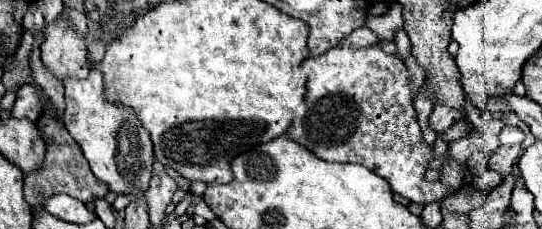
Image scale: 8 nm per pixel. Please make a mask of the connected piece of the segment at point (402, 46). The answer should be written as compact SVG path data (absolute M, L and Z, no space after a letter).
M403 30L397 32L395 44L397 44L397 52L395 52L395 54L397 54L401 60L405 60L405 58L411 54L411 42L409 42L409 38L407 38L407 34L405 34Z

